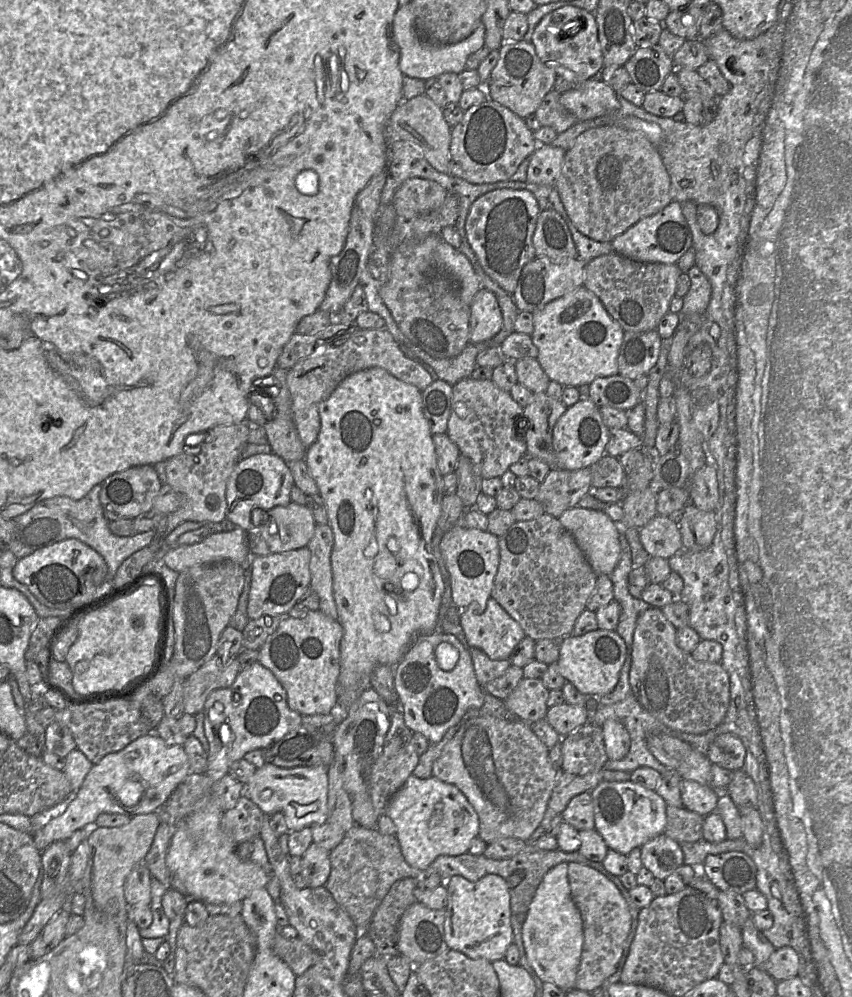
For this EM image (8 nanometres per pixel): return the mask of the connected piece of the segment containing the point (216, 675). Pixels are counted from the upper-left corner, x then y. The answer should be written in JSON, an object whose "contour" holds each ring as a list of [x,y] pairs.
{"contour":[[[214,655],[185,680],[183,713],[195,715],[203,711],[208,695],[215,689],[227,688],[240,672],[237,657],[223,662]]]}

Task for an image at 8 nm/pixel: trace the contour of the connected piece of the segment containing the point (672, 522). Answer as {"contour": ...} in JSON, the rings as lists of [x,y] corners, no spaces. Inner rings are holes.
{"contour":[[[656,515],[639,529],[639,538],[650,557],[668,560],[683,551],[677,518]]]}

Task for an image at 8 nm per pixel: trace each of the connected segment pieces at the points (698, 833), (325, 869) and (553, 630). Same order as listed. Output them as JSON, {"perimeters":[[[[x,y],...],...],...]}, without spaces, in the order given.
{"perimeters":[[[[667,805],[664,834],[679,843],[693,843],[703,839],[704,817],[684,807]]],[[[313,842],[302,857],[301,875],[311,888],[325,886],[330,875],[329,851]]],[[[544,513],[529,521],[516,521],[499,537],[500,563],[491,597],[535,641],[572,636],[575,621],[596,590],[593,571],[574,537],[558,518]]]]}

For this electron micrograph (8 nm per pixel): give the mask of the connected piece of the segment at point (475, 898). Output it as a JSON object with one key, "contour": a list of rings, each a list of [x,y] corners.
{"contour":[[[488,874],[471,882],[463,876],[455,875],[445,884],[448,903],[445,908],[444,932],[448,947],[472,959],[486,959],[490,962],[504,959],[508,946],[514,942],[511,894],[506,879]]]}

